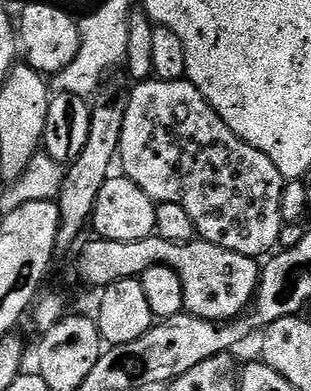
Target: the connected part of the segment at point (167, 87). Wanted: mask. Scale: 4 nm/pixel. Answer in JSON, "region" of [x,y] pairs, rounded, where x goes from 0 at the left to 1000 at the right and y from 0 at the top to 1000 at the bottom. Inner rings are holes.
{"region":[[[482,202],[424,220],[395,294],[395,345],[383,355],[376,396],[386,440],[415,453],[421,468],[460,478],[492,514],[508,524],[566,519],[614,550],[614,570],[627,570],[643,614],[817,662],[849,660],[894,634],[904,588],[923,575],[904,527],[920,455],[846,386],[820,386],[820,376],[768,355],[768,345],[717,315],[678,263],[666,263],[601,202]]]}

